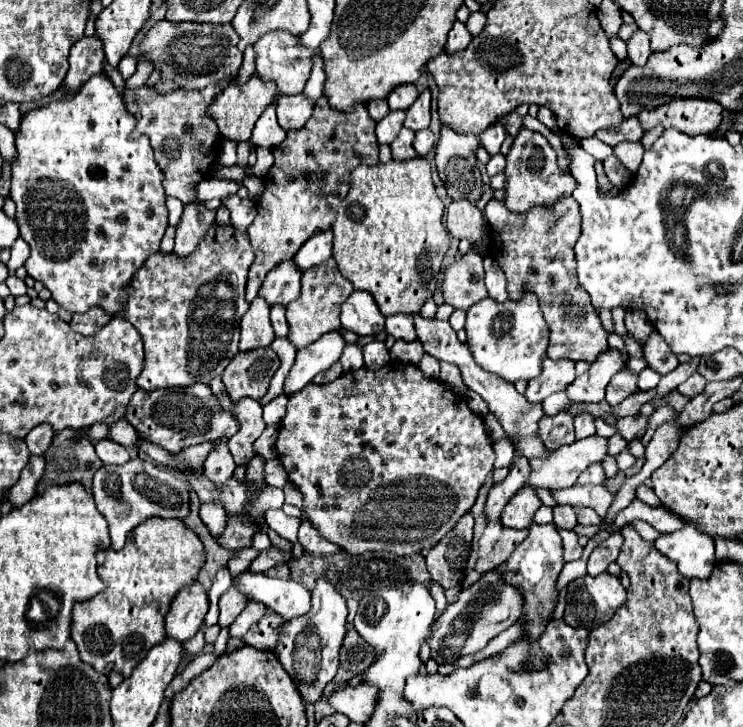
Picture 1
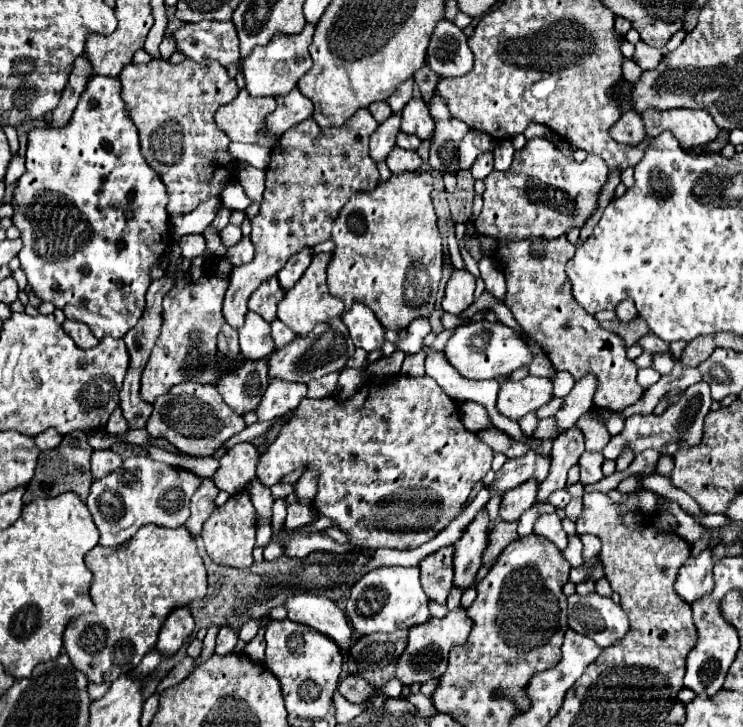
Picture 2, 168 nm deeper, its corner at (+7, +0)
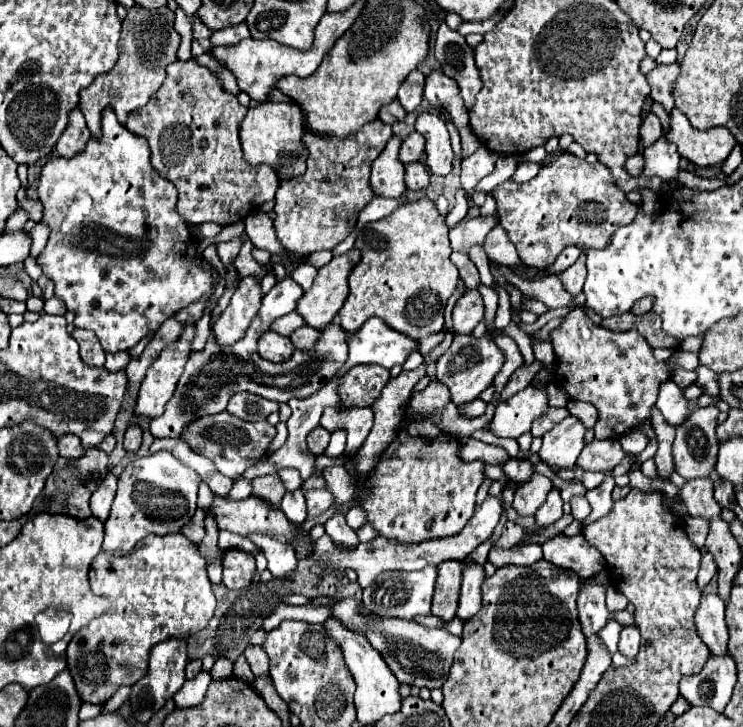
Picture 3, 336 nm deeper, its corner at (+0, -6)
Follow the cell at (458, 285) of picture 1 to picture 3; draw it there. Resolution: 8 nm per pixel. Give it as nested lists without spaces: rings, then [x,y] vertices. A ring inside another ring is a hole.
[[[467,290],[453,308],[453,326],[459,334],[471,334],[475,326],[483,320],[483,298],[479,290]]]

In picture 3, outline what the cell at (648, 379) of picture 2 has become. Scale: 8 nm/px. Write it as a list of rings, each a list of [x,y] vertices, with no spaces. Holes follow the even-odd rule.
[[[667,380],[661,386],[657,408],[661,410],[663,418],[673,426],[681,426],[691,416],[691,410],[687,406],[683,390],[673,380]]]

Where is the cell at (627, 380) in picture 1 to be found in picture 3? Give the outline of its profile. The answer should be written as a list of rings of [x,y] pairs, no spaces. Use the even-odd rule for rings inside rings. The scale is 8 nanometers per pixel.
[[[575,308],[567,314],[565,322],[551,332],[551,342],[555,348],[555,382],[565,388],[571,400],[591,402],[599,412],[593,428],[597,440],[615,440],[621,438],[631,428],[637,428],[643,422],[651,422],[651,408],[657,402],[661,384],[671,380],[671,370],[667,362],[655,360],[653,348],[637,330],[627,332],[607,330],[603,326],[593,324],[583,308]]]

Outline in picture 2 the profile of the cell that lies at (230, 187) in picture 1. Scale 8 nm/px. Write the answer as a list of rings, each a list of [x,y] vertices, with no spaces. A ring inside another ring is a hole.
[[[232,180],[230,184],[226,184],[226,186],[222,188],[220,200],[222,200],[222,204],[224,204],[226,208],[234,208],[234,210],[246,210],[246,208],[250,206],[250,202],[252,202],[236,180]]]

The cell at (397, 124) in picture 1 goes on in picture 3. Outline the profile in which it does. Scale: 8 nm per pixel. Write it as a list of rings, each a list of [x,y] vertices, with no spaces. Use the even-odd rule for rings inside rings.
[[[391,136],[391,142],[383,150],[383,154],[373,162],[373,172],[371,172],[371,190],[375,196],[385,196],[385,198],[399,198],[407,188],[405,188],[405,166],[399,162],[397,150],[399,150],[399,138]]]

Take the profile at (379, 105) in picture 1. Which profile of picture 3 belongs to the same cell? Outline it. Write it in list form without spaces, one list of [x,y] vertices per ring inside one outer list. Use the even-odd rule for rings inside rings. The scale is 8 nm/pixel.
[[[397,98],[393,100],[393,102],[389,102],[389,104],[385,104],[381,110],[379,110],[379,120],[383,122],[383,124],[389,124],[389,126],[393,126],[393,124],[397,124],[397,122],[401,122],[405,116],[407,116],[407,112],[403,110],[403,106],[397,102]]]

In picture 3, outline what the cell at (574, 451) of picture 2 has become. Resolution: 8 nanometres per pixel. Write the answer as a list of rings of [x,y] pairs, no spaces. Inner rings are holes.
[[[553,488],[551,494],[547,496],[545,504],[535,512],[535,524],[533,524],[533,528],[529,528],[529,534],[539,534],[543,528],[553,524],[561,516],[563,516],[563,500],[561,500],[559,490]]]

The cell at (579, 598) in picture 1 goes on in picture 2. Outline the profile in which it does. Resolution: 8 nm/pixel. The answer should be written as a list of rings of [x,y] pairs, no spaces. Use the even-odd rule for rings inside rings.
[[[574,592],[568,598],[568,626],[576,634],[592,638],[600,648],[606,648],[606,646],[616,644],[624,636],[624,632],[628,632],[628,616],[620,608],[620,604],[616,604],[610,596],[602,596],[598,592],[590,592],[582,596]]]

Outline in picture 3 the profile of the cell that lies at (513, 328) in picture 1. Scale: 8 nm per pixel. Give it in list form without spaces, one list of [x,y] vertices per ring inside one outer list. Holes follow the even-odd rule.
[[[459,334],[453,340],[451,348],[437,360],[437,380],[449,388],[451,402],[455,406],[459,406],[463,402],[475,400],[485,388],[489,388],[489,384],[493,384],[495,374],[503,366],[503,360],[505,358],[503,358],[501,350],[495,346],[495,340],[493,338],[483,336],[483,338],[475,340],[473,336]]]

